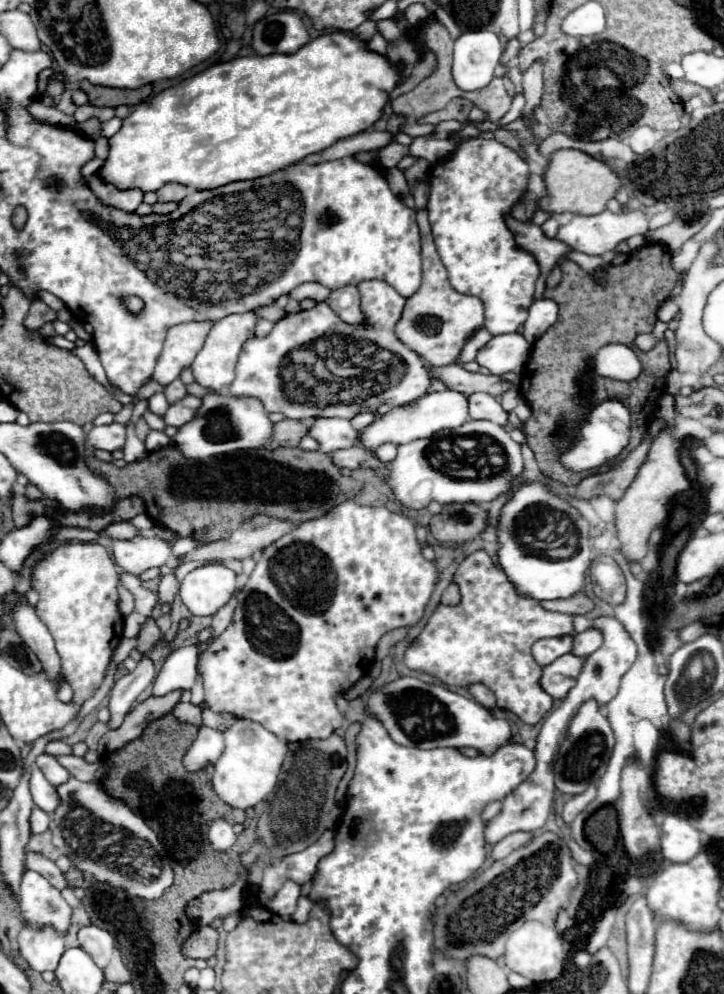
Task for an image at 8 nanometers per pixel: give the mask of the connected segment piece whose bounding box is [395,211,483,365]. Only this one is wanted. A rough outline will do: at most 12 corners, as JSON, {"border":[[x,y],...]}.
{"border":[[427,211],[423,283],[395,333],[425,363],[451,365],[483,325],[483,301],[451,287]]}

